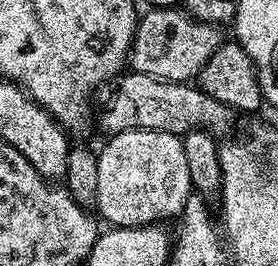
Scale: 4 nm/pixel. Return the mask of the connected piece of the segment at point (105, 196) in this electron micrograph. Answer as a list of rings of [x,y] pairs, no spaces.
[[[134,130],[133,132],[120,132],[107,141],[109,144],[99,149],[98,152],[98,198],[96,199],[94,208],[98,213],[101,221],[109,220],[107,223],[113,228],[142,228],[146,224],[159,225],[160,220],[168,220],[179,217],[184,211],[188,196],[194,192],[192,187],[192,179],[190,178],[190,170],[186,167],[186,152],[184,150],[184,142],[181,137],[170,134],[169,132],[151,132],[150,130]]]

